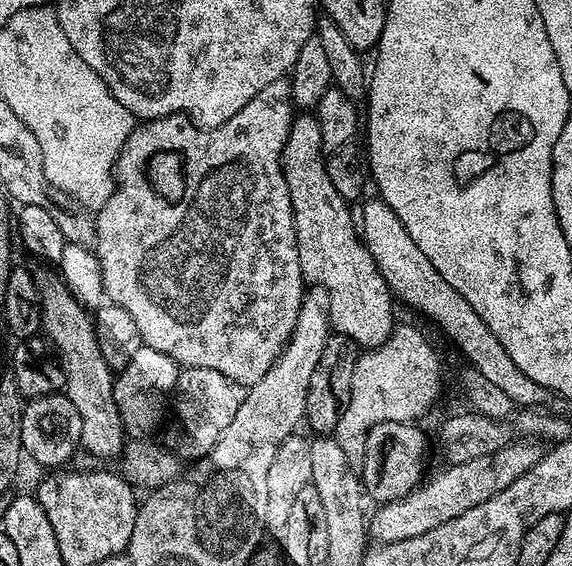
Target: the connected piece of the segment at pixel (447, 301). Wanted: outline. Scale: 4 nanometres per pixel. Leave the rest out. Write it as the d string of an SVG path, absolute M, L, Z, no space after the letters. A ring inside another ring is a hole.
M379 196L370 198L359 207L358 229L393 295L399 301L401 298L402 301L425 310L472 361L469 362L471 369L486 376L486 380L490 380L490 384L496 385L500 391L506 392L506 396L510 396L517 407L547 407L547 402L554 398L552 391L542 388L542 384L534 384L534 380L530 380L530 376L526 376L526 372L522 372L522 368L518 368L518 364L510 360L498 336L494 336L494 332L486 328L486 320L482 320L482 316L478 316L478 312L474 312L474 308L466 304L466 296L462 296L458 288L450 288L450 284L442 280L442 272L438 272L438 268L434 268L434 264L426 260L422 248L418 248L414 240L410 240L410 232L406 232L406 228L402 228L402 220L394 216L394 208L390 208L390 204L386 204Z

